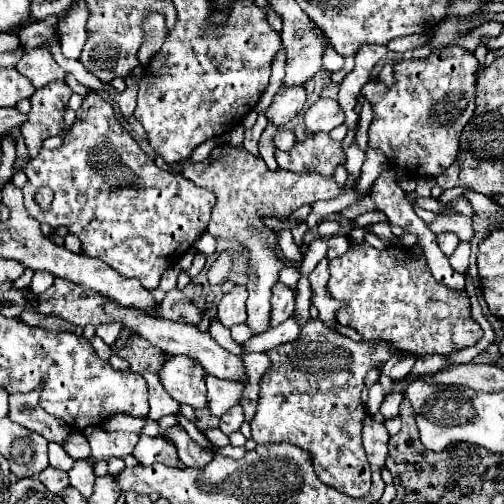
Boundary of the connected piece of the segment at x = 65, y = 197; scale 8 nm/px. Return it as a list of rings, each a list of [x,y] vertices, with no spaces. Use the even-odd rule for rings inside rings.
[[[93,91],[83,99],[83,107],[77,111],[77,121],[67,131],[63,145],[51,151],[41,149],[41,153],[29,161],[23,171],[27,175],[27,185],[23,187],[25,207],[33,219],[39,223],[65,225],[71,235],[81,239],[85,255],[103,259],[123,277],[139,279],[149,291],[159,285],[163,271],[177,263],[207,229],[211,209],[215,205],[215,195],[211,195],[211,191],[197,187],[181,175],[171,175],[159,169],[155,159],[149,157],[117,121],[111,103]],[[39,187],[49,187],[55,193],[49,211],[41,211],[33,199]]]

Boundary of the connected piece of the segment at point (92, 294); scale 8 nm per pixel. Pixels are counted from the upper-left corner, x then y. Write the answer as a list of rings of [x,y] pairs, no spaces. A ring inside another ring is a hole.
[[[55,279],[55,283],[39,295],[39,313],[43,315],[57,315],[73,325],[101,325],[101,323],[115,323],[105,313],[107,297],[99,295],[97,291],[87,291],[87,287],[79,287],[67,279]]]

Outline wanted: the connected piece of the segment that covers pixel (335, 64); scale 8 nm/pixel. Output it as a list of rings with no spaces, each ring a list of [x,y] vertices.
[[[331,45],[325,47],[325,53],[323,53],[323,67],[327,71],[339,71],[343,67],[343,57],[335,53],[335,49]]]

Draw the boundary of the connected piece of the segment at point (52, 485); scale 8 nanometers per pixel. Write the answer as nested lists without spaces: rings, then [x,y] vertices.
[[[51,466],[47,467],[43,473],[39,473],[39,479],[41,479],[49,489],[63,489],[63,487],[69,485],[67,473]]]

